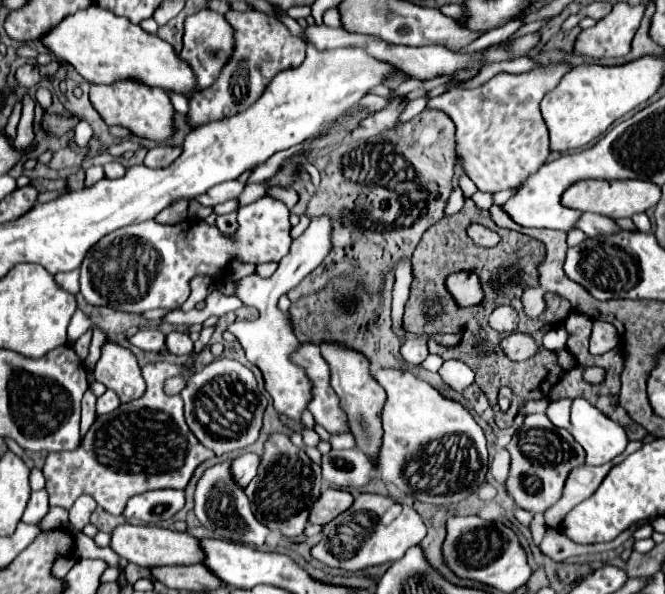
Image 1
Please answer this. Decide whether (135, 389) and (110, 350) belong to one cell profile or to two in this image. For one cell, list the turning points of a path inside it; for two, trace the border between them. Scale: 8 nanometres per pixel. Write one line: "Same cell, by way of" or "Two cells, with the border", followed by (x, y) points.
Same cell, by way of (120, 356)

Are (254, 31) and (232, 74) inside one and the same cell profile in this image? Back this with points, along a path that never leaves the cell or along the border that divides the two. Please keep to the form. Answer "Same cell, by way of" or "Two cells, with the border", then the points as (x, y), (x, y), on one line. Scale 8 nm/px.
Same cell, by way of (255, 58)

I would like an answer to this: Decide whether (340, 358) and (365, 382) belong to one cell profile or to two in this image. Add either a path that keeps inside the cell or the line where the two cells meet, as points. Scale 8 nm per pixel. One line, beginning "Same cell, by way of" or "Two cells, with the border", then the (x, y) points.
Same cell, by way of (355, 367)

